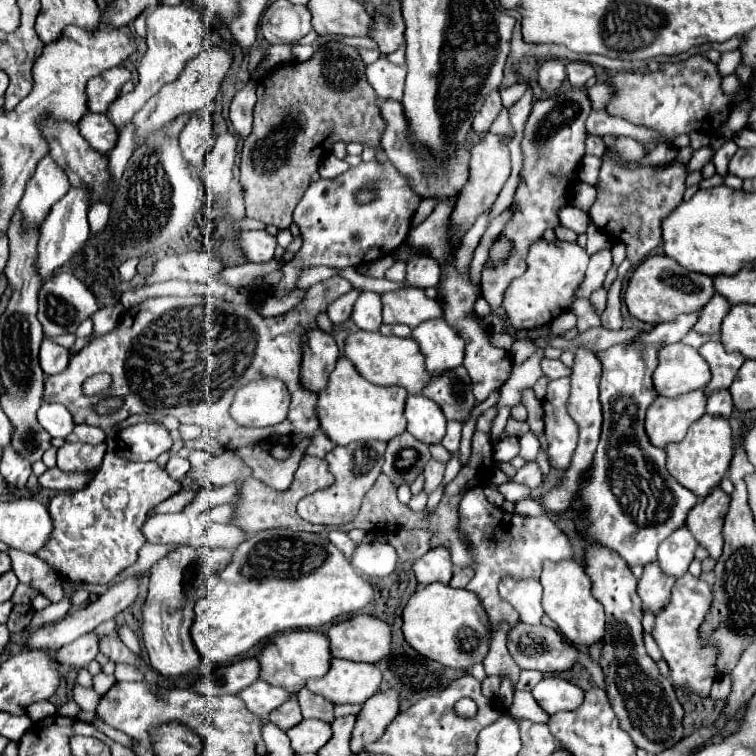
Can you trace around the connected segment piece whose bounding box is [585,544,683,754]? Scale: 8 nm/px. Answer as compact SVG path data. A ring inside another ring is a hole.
M587 544L585 572L593 582L593 596L603 604L607 616L607 632L599 664L605 674L605 690L611 708L637 748L659 754L683 738L683 708L675 696L673 684L659 674L657 664L643 646L643 612L641 598L635 592L637 580L617 552L601 548L599 544Z

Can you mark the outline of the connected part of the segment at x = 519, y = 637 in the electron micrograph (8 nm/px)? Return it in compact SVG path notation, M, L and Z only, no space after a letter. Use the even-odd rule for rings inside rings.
M519 622L507 634L507 648L523 670L539 670L543 674L563 672L571 668L577 658L575 648L543 624L529 626Z

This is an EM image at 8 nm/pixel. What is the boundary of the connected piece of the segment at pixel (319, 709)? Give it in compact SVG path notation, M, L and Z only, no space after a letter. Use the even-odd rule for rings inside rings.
M301 688L297 692L299 704L301 704L301 712L303 718L315 718L315 720L323 720L327 724L333 724L335 714L333 714L333 704L313 692L309 692L307 688Z

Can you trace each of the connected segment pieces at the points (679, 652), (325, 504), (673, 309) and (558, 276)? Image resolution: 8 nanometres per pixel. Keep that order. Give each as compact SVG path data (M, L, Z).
M685 574L681 580L675 582L671 592L671 602L663 612L657 614L655 628L651 632L659 650L663 652L665 662L671 668L673 684L701 698L709 696L709 690L719 676L717 670L719 646L715 644L715 640L701 636L701 624L707 618L707 612L711 612L711 604L713 604L713 594L709 586L701 578Z
M367 440L367 442L351 442L347 446L337 446L331 450L325 460L331 468L331 474L335 476L335 484L315 492L299 501L299 516L313 522L313 524L345 524L355 518L359 512L361 500L365 492L373 486L377 476L381 474L383 466L383 452L385 452L385 442L381 440Z
M649 256L633 270L625 290L625 304L633 318L647 324L661 324L667 320L675 320L683 312L685 314L699 312L709 302L711 296L713 296L711 276L689 272L667 256Z
M541 238L531 244L527 254L527 272L521 278L515 278L503 296L503 310L511 326L517 330L539 328L567 312L569 304L573 302L573 292L581 284L579 280L585 278L587 264L589 256L585 248L575 242L547 242Z

